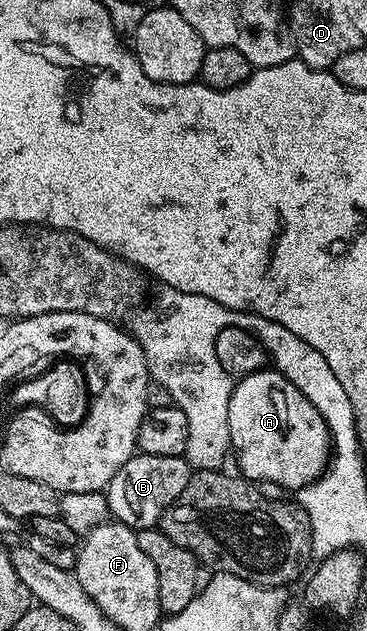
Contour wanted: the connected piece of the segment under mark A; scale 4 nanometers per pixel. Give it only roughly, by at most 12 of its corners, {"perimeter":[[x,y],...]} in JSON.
{"perimeter":[[274,368],[229,400],[238,473],[298,492],[328,469],[327,425]]}

